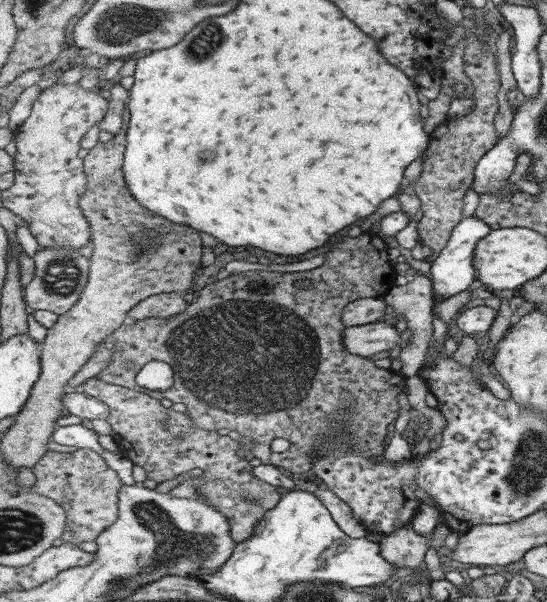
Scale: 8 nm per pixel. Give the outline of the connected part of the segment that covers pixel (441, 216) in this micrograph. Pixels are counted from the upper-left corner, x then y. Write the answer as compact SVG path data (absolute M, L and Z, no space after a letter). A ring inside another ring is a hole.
M476 37L468 42L463 56L463 71L475 87L475 93L471 98L474 99L476 106L469 114L448 118L436 128L425 153L423 173L409 182L414 185L423 203L423 216L417 222L418 242L428 245L434 251L429 257L432 263L439 259L439 255L448 245L455 227L465 219L464 197L475 182L476 166L497 144L500 137L496 131L496 115L500 113L500 101L496 97L502 85L498 73L498 59L492 47L483 38ZM436 193L438 193L438 207L434 209ZM428 209L430 209L430 243L428 243Z

